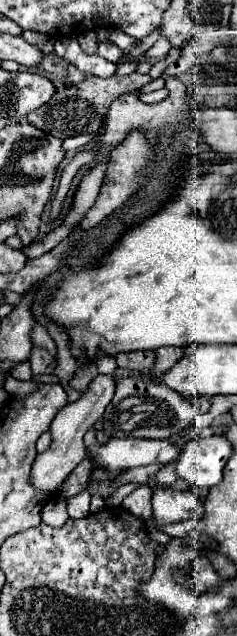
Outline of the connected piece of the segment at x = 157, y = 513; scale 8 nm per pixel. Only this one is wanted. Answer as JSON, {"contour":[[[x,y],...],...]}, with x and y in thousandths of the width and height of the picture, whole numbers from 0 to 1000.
{"contour":[[[650,766],[641,775],[641,822],[658,829],[785,816],[852,816],[861,797],[802,772]]]}

